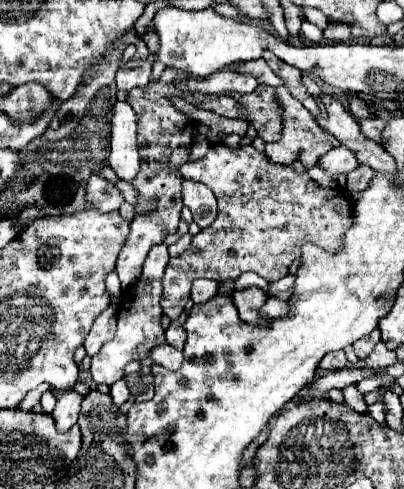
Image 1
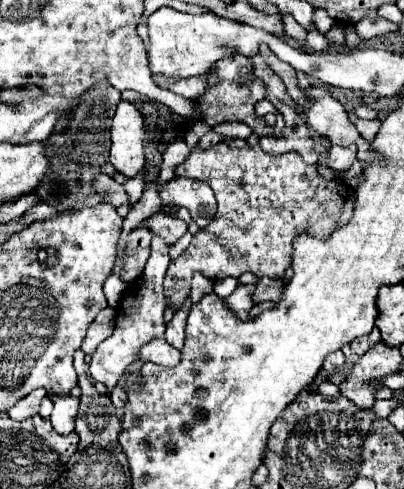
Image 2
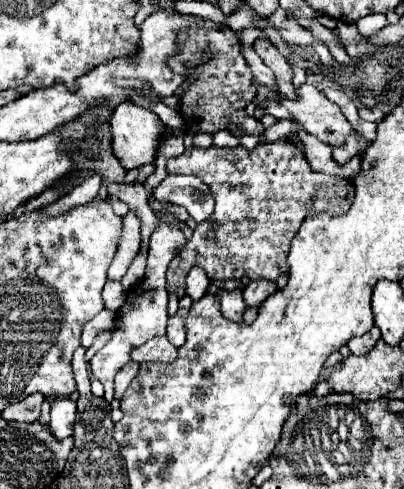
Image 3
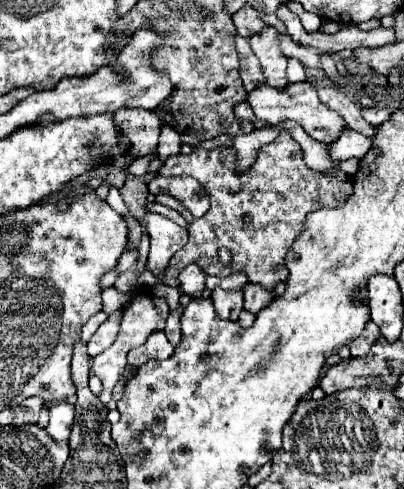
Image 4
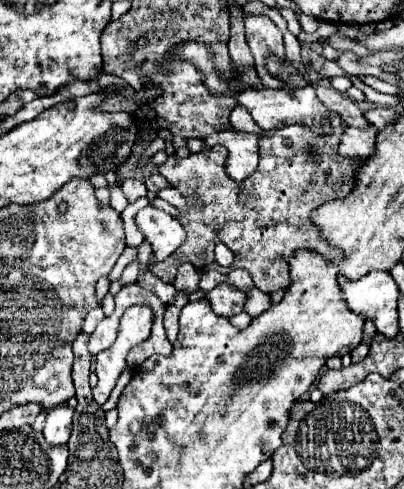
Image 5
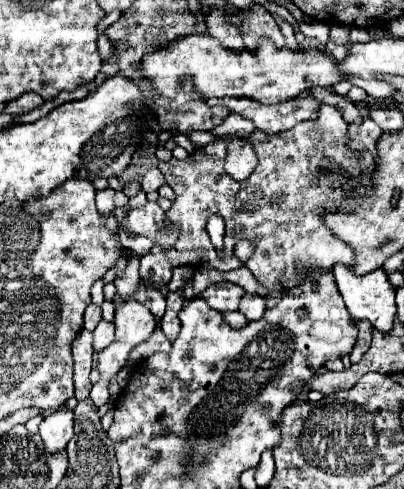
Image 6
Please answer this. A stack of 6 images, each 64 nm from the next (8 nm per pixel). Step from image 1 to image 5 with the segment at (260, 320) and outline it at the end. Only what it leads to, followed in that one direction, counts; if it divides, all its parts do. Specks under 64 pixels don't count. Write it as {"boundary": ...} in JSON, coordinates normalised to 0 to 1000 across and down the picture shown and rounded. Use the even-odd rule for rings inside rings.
{"boundary":[[[550,577],[530,593],[510,597],[510,613],[525,622],[525,634],[540,646],[569,650],[569,646],[599,638],[599,626],[604,626],[604,613],[609,613],[609,597]]]}

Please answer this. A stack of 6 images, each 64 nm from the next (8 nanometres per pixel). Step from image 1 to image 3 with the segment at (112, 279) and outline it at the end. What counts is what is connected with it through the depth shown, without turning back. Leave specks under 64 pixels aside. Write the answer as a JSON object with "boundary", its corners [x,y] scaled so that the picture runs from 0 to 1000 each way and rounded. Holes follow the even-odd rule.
{"boundary":[[[267,577],[267,581],[257,585],[252,609],[257,609],[257,626],[262,626],[272,638],[292,638],[297,626],[307,622],[307,613],[312,613],[312,601],[307,601],[297,577]]]}

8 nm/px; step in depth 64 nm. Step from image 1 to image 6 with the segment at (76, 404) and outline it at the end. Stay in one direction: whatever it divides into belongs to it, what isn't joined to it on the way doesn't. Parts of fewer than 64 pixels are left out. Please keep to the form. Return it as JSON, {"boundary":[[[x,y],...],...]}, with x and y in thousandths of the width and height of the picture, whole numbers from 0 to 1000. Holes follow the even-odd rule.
{"boundary":[[[149,834],[129,847],[114,847],[99,867],[99,892],[104,892],[119,924],[129,924],[129,928],[153,924],[183,892],[178,843],[168,834]]]}

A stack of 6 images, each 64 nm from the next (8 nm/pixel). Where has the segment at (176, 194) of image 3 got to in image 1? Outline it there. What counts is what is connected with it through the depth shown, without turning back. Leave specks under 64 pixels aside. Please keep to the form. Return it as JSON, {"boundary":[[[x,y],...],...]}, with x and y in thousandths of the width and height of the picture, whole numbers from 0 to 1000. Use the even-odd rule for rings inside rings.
{"boundary":[[[455,368],[450,372],[450,413],[475,429],[480,454],[495,466],[510,466],[535,446],[535,405],[510,376]]]}

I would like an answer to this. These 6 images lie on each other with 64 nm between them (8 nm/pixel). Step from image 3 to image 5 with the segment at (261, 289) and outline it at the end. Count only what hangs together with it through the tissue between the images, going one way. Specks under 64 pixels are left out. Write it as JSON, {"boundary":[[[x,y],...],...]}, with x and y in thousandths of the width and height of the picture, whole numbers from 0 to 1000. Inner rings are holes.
{"boundary":[[[624,589],[624,593],[614,597],[609,622],[604,622],[604,638],[619,642],[624,650],[634,650],[634,646],[644,646],[663,626],[668,626],[668,605],[653,601],[653,597],[639,593],[639,589]]]}

